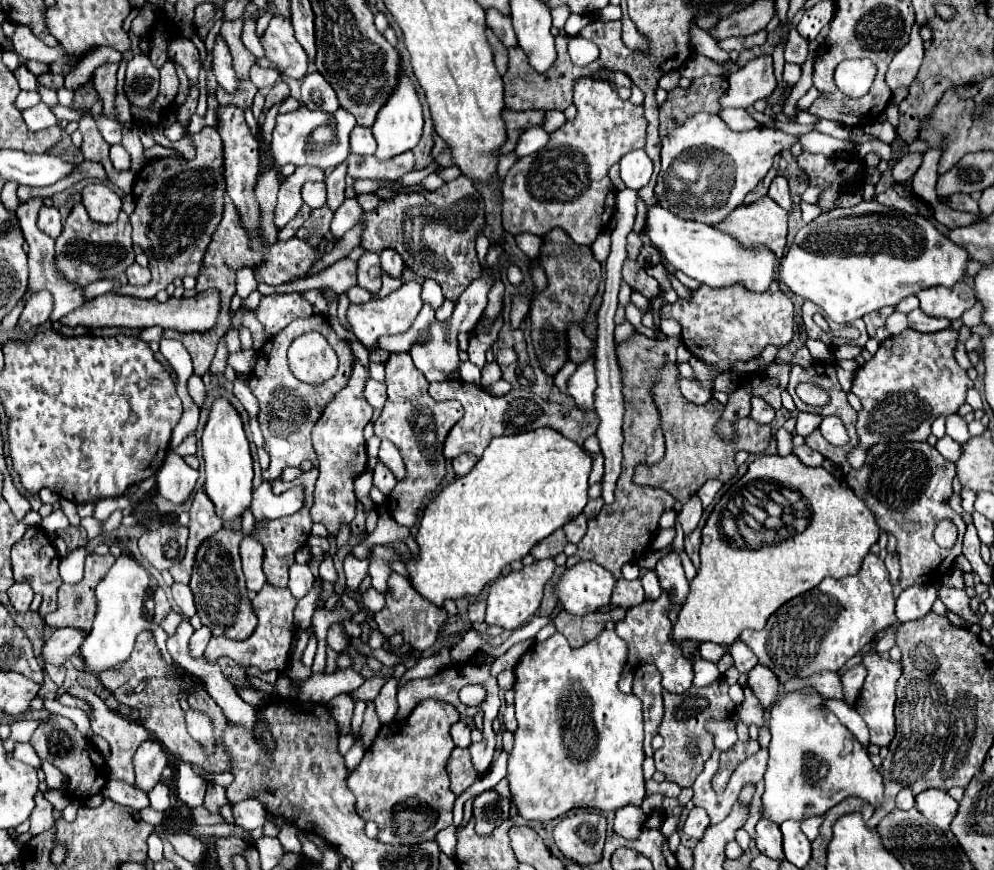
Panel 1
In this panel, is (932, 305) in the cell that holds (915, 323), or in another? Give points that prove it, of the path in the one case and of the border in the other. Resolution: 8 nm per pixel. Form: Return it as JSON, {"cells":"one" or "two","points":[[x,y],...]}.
{"cells":"two","points":[[920,308],[928,316],[952,320]]}

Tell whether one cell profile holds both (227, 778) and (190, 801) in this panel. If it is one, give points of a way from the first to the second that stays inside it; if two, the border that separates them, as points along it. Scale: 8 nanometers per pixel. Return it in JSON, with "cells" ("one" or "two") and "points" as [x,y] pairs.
{"cells":"two","points":[[191,763],[194,772],[197,773],[200,777],[202,777],[202,779],[204,779],[204,781],[207,781],[208,783]]}

